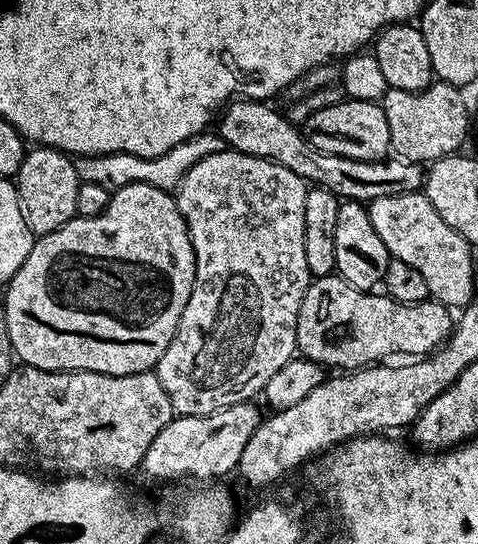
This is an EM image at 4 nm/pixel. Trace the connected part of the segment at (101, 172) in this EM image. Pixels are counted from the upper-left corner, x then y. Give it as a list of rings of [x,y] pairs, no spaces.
[[[203,133],[176,145],[176,149],[168,149],[168,153],[155,159],[136,157],[121,151],[111,155],[79,155],[74,159],[74,164],[79,183],[101,185],[111,193],[120,190],[124,185],[133,183],[152,185],[161,191],[173,192],[181,183],[184,173],[188,173],[188,169],[192,169],[192,165],[196,165],[196,161],[204,161],[204,157],[212,157],[212,153],[220,153],[224,150],[227,150],[227,145],[221,135]]]

